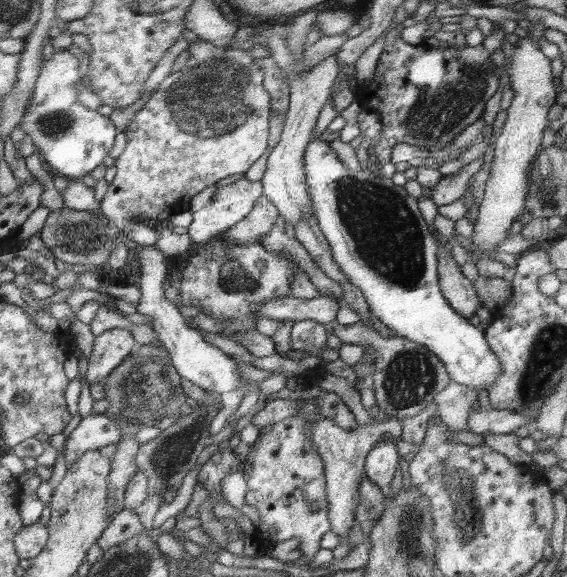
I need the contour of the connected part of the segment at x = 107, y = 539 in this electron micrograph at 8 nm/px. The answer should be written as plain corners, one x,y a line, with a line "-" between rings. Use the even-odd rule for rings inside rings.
124,508
114,515
111,524
96,541
101,549
106,550
142,532
147,531
139,521
137,513
134,510

